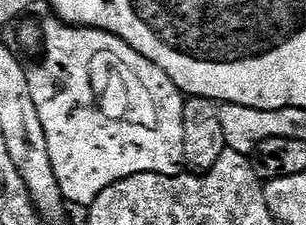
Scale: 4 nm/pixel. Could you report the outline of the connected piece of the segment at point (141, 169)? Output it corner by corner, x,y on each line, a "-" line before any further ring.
59,19
51,20
45,20
42,25
44,44
40,65
29,68
27,74
30,99
38,109
42,131
46,131
50,163
65,202
73,201
87,207
99,193
106,191
106,187
139,173
179,174
182,145
174,136
171,115
164,113
168,101
156,93
156,85
151,81
153,70
148,62
112,33
66,25

